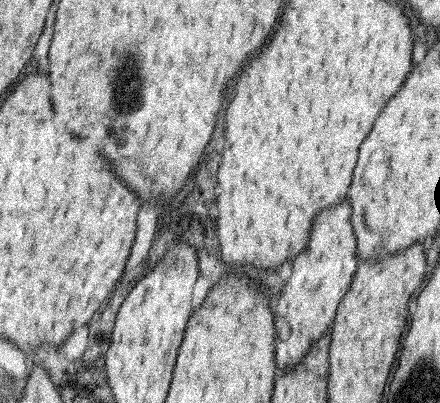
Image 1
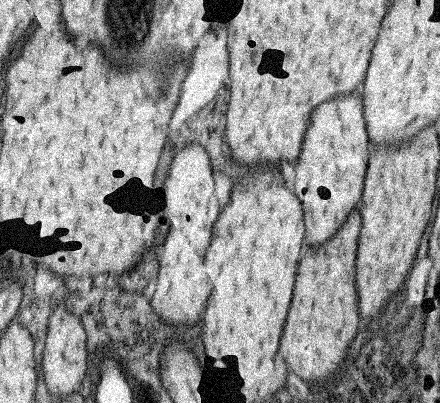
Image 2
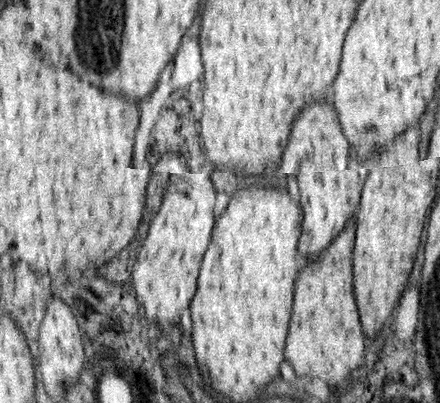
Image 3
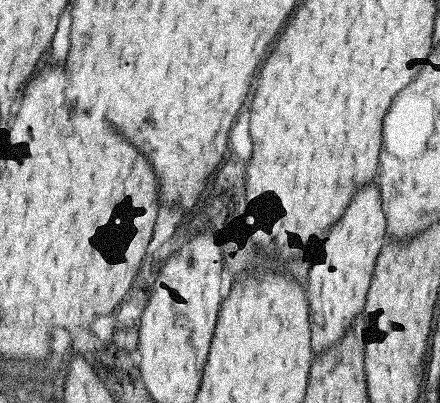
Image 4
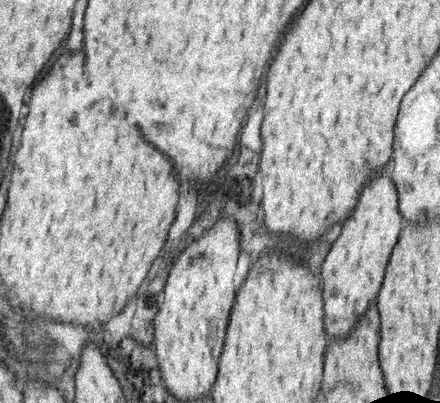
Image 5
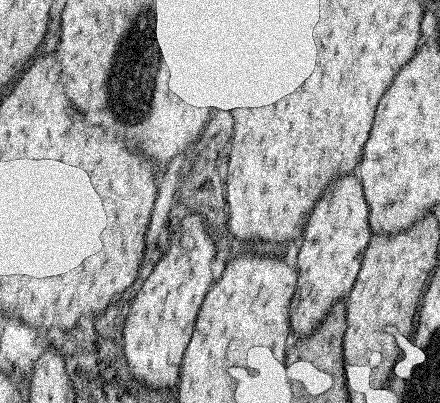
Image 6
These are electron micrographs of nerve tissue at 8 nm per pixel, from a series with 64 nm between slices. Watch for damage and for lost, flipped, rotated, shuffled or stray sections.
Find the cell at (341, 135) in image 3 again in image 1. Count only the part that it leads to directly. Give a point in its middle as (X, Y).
(322, 275)

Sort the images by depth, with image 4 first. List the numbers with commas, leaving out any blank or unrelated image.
4, 5, 1, 6, 3, 2

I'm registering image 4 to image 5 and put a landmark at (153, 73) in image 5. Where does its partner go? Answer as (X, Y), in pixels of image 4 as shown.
(140, 69)

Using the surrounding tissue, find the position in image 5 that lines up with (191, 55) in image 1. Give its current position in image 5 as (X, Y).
(227, 15)

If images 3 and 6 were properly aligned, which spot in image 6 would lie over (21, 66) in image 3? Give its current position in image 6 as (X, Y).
(50, 105)

